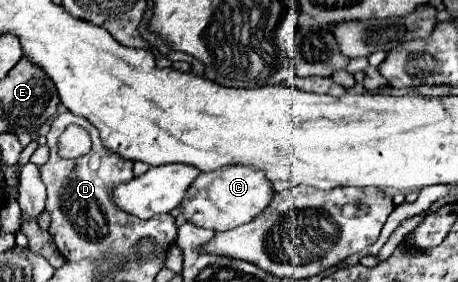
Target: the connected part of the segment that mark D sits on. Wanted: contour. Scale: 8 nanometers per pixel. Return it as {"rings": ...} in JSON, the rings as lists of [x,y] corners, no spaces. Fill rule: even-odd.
{"rings":[[[62,112],[54,118],[52,128],[48,132],[48,148],[50,148],[50,160],[40,166],[42,180],[48,188],[48,200],[46,210],[50,212],[50,234],[60,250],[60,254],[66,260],[80,260],[80,258],[104,258],[110,256],[114,260],[120,260],[116,264],[122,264],[122,260],[130,258],[134,260],[136,242],[144,236],[154,238],[160,242],[160,248],[166,248],[176,238],[176,220],[172,214],[158,214],[154,218],[142,220],[136,218],[124,210],[120,210],[112,194],[116,186],[130,182],[134,178],[132,174],[132,162],[120,158],[114,152],[108,152],[100,140],[98,130],[82,116],[76,116],[72,112]],[[78,124],[88,130],[92,136],[92,150],[86,156],[80,158],[60,158],[58,156],[58,136],[64,132],[66,126]]]}

